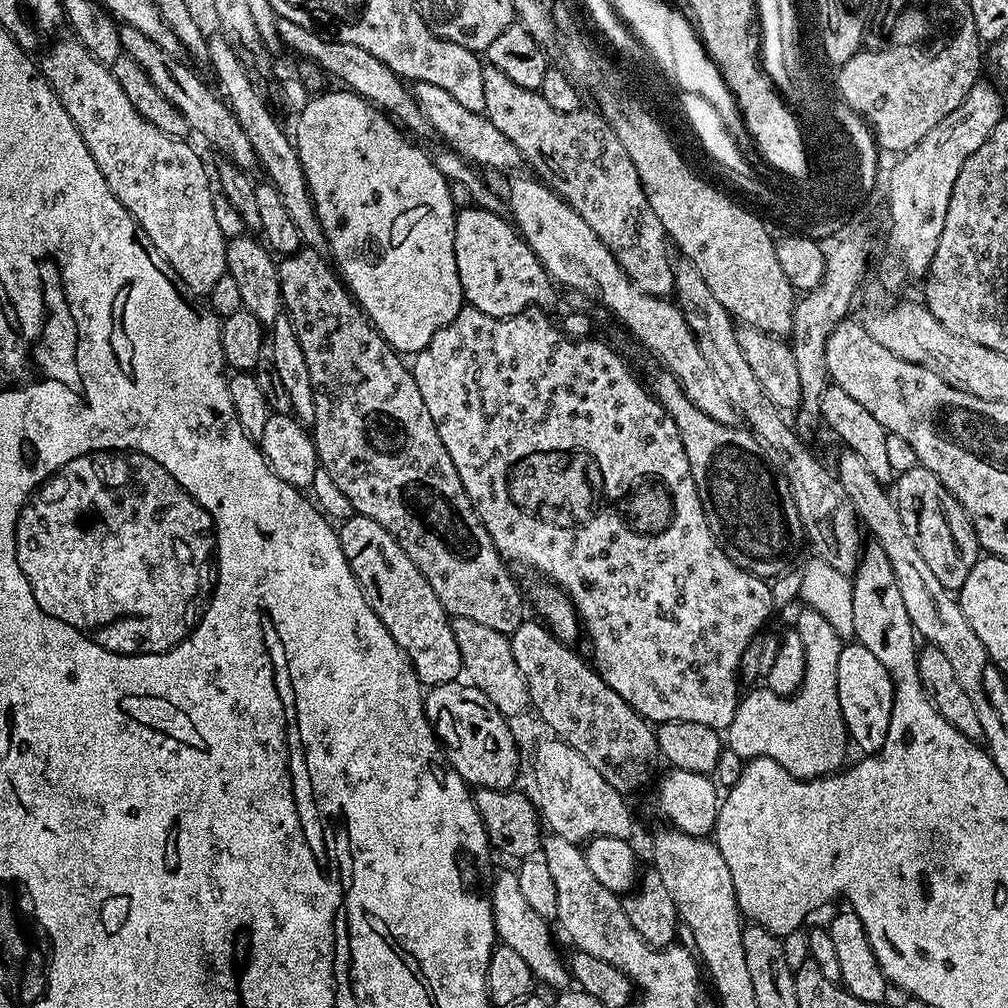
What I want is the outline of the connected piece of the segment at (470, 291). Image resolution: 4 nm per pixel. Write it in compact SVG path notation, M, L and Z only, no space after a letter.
M468 206L465 212L464 209L457 211L454 258L458 266L458 278L462 282L464 299L471 307L482 310L482 314L517 316L520 312L532 309L548 310L548 307L556 300L557 285L544 269L539 258L532 252L531 245L503 215L490 213L484 208L475 206Z

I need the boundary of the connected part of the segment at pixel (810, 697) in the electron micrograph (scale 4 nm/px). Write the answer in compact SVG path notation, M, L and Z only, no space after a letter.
M805 610L794 623L806 653L804 684L793 696L779 696L767 687L756 686L736 705L734 722L726 729L726 744L747 762L765 756L799 780L831 776L845 767L850 749L848 728L836 693L836 667L842 639L822 614Z

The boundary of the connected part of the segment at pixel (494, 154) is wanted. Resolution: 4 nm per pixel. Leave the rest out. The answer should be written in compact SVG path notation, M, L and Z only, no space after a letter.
M415 81L411 85L412 96L418 102L422 114L426 114L429 129L433 133L437 132L441 136L443 143L452 148L465 160L473 162L475 165L485 164L488 168L512 168L516 163L521 163L522 157L518 146L494 126L487 116L466 110L458 98L454 98L447 90L442 90L442 86L434 86L430 82Z

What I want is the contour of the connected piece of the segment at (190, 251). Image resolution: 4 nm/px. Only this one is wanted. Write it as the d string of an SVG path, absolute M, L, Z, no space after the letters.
M57 39L43 53L45 56L42 71L48 79L48 85L54 89L66 114L70 114L70 118L82 134L114 198L118 198L118 202L126 206L126 210L139 222L140 229L148 235L150 242L158 246L158 250L168 259L170 266L174 266L179 283L189 293L190 291L201 292L201 294L211 292L214 282L218 282L218 278L226 274L226 254L224 253L226 239L222 230L218 228L217 219L214 216L212 201L214 184L210 179L209 169L208 172L204 169L199 154L187 144L189 142L187 139L162 134L158 126L146 122L142 114L138 114L138 110L130 106L130 98L126 98L122 86L118 86L118 78L114 78L111 67L96 60L94 54L78 39L69 39Z

